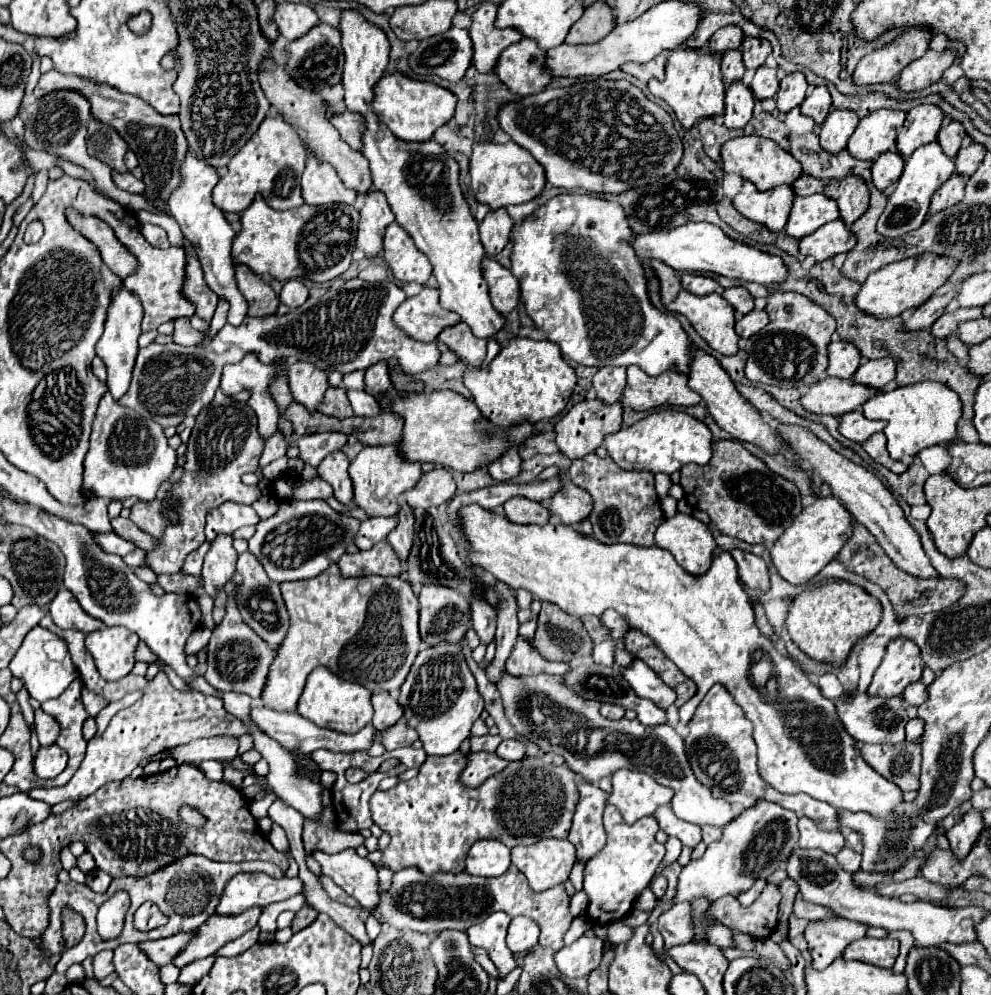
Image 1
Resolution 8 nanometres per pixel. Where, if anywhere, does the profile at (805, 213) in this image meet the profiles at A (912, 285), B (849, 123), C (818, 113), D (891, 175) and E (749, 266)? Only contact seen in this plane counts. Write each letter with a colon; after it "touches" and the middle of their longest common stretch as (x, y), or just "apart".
A: apart
B: apart
C: apart
D: apart
E: apart

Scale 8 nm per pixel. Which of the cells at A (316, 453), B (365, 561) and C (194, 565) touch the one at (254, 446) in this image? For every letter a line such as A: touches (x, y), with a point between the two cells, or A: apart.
A: apart
B: apart
C: touches (190, 553)

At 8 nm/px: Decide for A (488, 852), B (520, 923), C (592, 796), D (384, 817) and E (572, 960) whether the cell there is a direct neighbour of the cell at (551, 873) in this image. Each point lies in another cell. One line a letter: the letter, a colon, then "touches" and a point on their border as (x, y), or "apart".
A: touches (510, 856)
B: apart
C: touches (573, 846)
D: touches (539, 839)
E: apart

